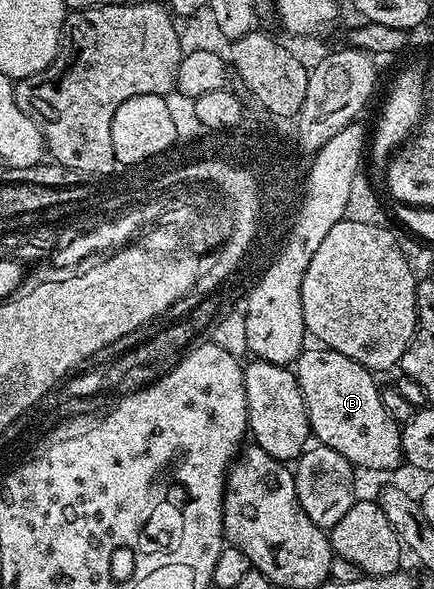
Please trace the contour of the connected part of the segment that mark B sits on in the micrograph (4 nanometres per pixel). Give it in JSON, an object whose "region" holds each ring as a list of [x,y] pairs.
{"region":[[[325,347],[314,348],[318,349],[303,348],[298,354],[298,360],[292,365],[300,387],[300,395],[304,395],[304,407],[308,411],[313,440],[324,447],[332,447],[332,451],[340,451],[340,455],[344,455],[344,459],[348,459],[351,465],[359,470],[379,469],[380,472],[386,473],[398,464],[401,466],[404,458],[400,422],[388,415],[382,402],[382,389],[374,382],[375,374],[356,363],[356,359],[340,355],[340,351]]]}

